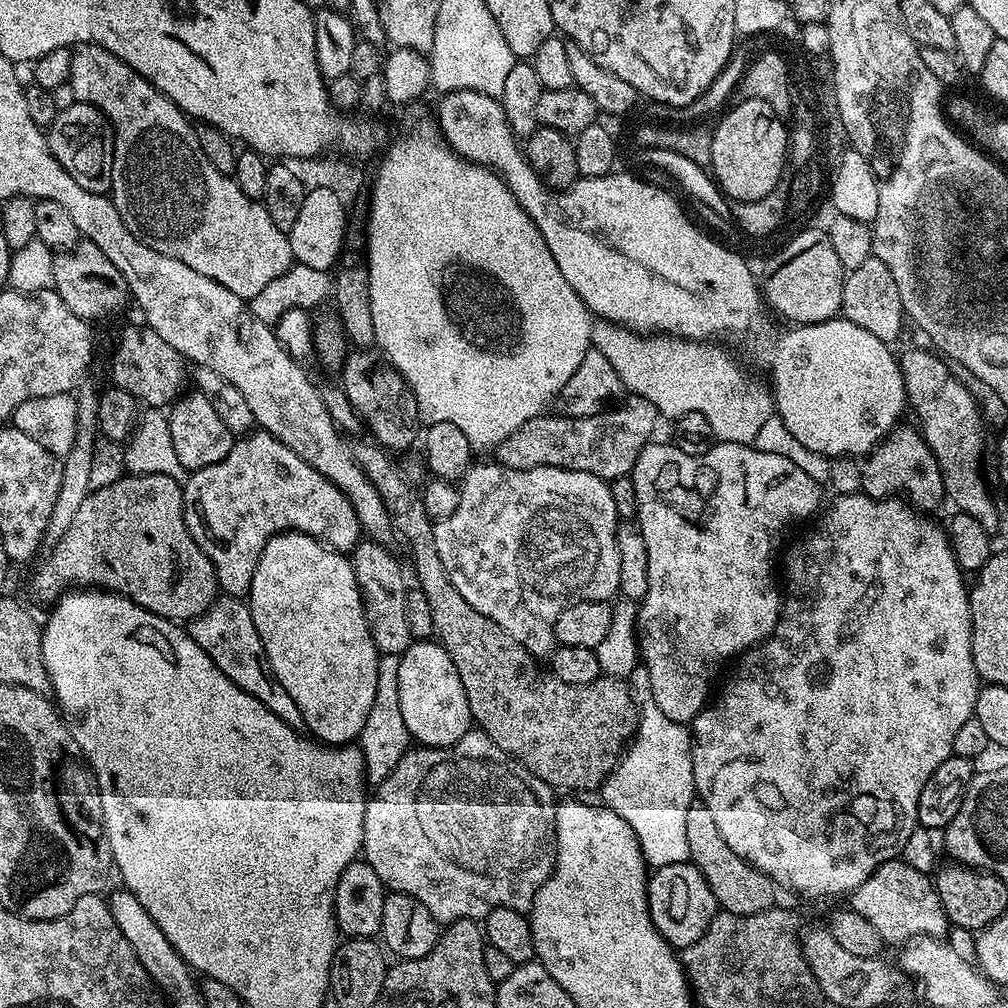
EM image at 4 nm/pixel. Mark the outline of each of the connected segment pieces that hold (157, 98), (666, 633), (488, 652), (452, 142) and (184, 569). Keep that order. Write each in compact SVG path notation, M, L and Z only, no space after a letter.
M81 44L73 51L68 83L79 103L94 106L112 124L116 137L110 199L134 238L158 250L158 254L186 262L190 270L214 278L214 282L226 286L226 290L234 290L234 294L249 302L264 288L283 281L280 279L294 264L287 232L270 222L270 214L266 214L261 201L242 194L233 177L224 176L210 166L210 158L198 146L193 121L174 101L101 44Z
M671 442L656 443L645 444L630 473L634 482L634 498L636 499L634 523L642 534L642 542L646 542L646 594L638 604L636 639L639 641L639 659L642 661L643 667L648 670L652 701L658 706L658 710L662 710L662 714L666 714L666 718L688 726L709 703L714 692L712 679L715 678L720 663L728 659L731 661L733 658L739 657L740 653L755 648L766 637L772 635L772 631L776 629L776 624L780 620L780 605L782 603L778 576L777 573L776 576L772 573L772 567L775 564L777 567L778 564L776 547L780 544L780 535L791 524L796 524L799 520L809 519L808 521L811 521L821 511L820 490L822 490L822 484L815 481L814 478L810 478L809 474L806 474L801 467L797 467L789 459L782 458L781 455L777 454L763 453L762 450L754 448L751 444L721 444L716 442L713 443L710 450L706 450L701 456L695 456L678 450Z
M375 442L351 445L352 456L360 469L366 474L368 481L378 490L378 498L388 511L392 520L395 535L408 540L408 552L412 555L412 568L416 571L415 583L426 594L426 602L430 602L430 618L434 618L435 639L450 654L454 666L458 670L458 678L462 678L462 690L466 690L466 702L473 721L478 723L479 731L484 732L498 745L503 752L510 754L542 782L552 785L553 789L569 788L569 793L584 794L599 789L608 775L616 769L620 757L624 755L630 741L636 735L638 727L638 705L632 689L623 679L601 675L599 680L589 684L571 684L562 682L551 674L540 673L537 657L531 656L521 644L502 626L490 622L486 614L478 614L454 590L454 582L446 574L442 566L442 558L438 558L438 550L434 546L433 520L426 514L426 506L422 506L421 489L411 488L400 477L396 469L393 453L383 449Z
M474 90L445 92L439 99L436 116L440 119L438 132L444 143L468 163L481 164L483 168L492 169L506 181L509 190L519 193L522 148L510 130L499 99Z
M125 474L102 489L91 490L79 507L78 514L74 515L74 522L66 534L51 545L50 552L32 580L33 590L49 602L59 600L65 592L77 586L91 586L96 590L122 595L162 618L177 622L194 621L216 603L216 571L198 542L194 542L184 521L181 481L166 478L166 474Z

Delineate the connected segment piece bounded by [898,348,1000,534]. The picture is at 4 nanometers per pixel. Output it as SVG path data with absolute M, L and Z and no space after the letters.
M908 348L904 353L899 353L904 389L908 394L907 407L911 411L913 408L920 419L919 431L938 462L944 495L950 504L952 500L951 507L970 514L970 518L982 522L989 534L996 534L1000 528L1000 512L996 509L995 498L988 493L984 468L980 465L984 460L984 428L986 429L980 405L972 391L964 385L963 379L948 369L949 361L935 351L932 352L927 352L924 348Z

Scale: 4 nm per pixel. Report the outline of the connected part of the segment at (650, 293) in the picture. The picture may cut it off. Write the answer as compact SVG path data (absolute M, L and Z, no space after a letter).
M621 170L613 171L607 176L586 176L577 179L575 184L569 184L566 190L553 190L539 183L532 184L525 192L522 192L524 209L530 214L530 218L538 226L542 238L546 238L546 246L550 246L550 254L554 254L554 262L558 262L558 270L562 270L562 278L582 298L582 302L593 317L612 324L619 324L632 332L641 334L663 334L668 337L680 337L682 340L699 340L712 342L716 336L733 336L736 340L748 340L751 336L760 336L767 330L768 324L764 321L766 304L762 299L762 288L758 283L758 276L745 269L745 263L736 260L731 247L719 244L711 240L700 228L692 225L690 217L684 213L684 208L668 192L639 180L636 176L627 176Z

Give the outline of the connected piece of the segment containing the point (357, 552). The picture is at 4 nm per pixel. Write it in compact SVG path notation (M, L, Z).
M361 539L352 549L350 559L354 566L354 578L358 578L358 586L364 599L364 613L368 619L370 634L374 638L374 646L381 656L400 656L414 642L410 626L406 623L408 588L404 584L404 572L400 569L399 562L384 547L381 541Z

